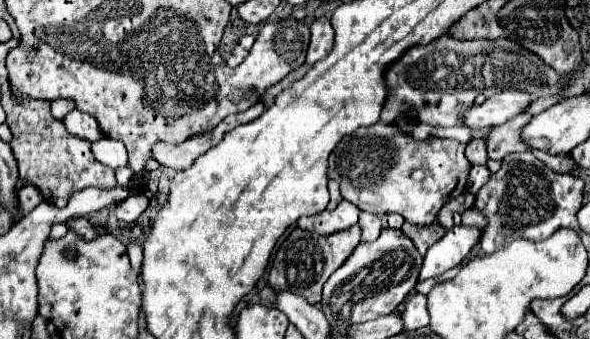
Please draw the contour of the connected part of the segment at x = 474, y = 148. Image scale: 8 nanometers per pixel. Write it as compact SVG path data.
M473 139L469 141L467 149L465 149L465 157L469 159L471 165L479 165L479 163L487 163L487 149L485 149L485 141L483 139Z

